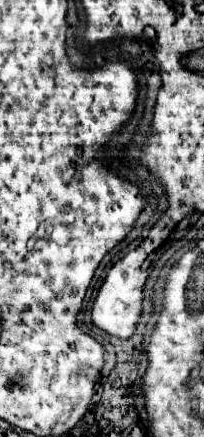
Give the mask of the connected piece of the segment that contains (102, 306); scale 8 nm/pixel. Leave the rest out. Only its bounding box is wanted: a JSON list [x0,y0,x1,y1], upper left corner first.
[93,247,149,339]

